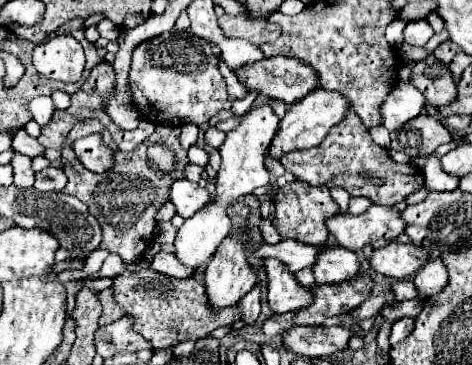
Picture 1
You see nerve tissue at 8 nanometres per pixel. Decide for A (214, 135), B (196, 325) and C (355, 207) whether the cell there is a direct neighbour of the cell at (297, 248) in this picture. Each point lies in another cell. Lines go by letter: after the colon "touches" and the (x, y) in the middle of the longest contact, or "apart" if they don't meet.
A: apart
B: apart
C: apart

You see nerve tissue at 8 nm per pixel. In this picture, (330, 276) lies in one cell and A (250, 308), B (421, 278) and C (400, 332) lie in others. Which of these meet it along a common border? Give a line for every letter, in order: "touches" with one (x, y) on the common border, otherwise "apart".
A: apart
B: apart
C: apart

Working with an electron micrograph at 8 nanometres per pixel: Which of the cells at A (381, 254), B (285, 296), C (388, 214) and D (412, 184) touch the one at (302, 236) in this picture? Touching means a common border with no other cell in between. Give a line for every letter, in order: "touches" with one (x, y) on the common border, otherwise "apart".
A: apart
B: apart
C: touches (326, 225)
D: touches (313, 185)

